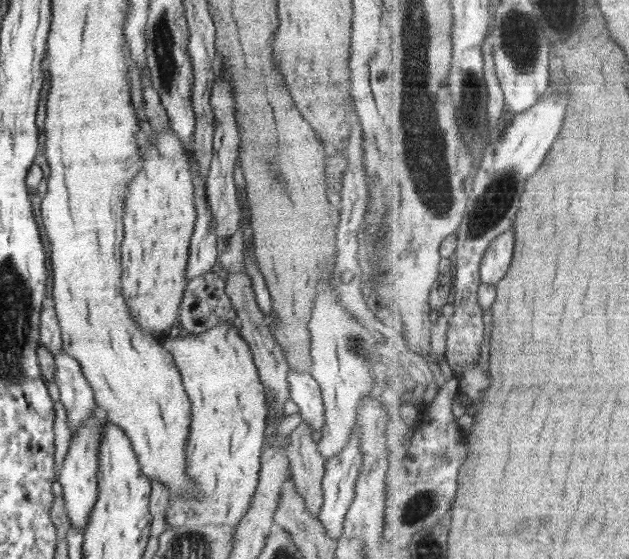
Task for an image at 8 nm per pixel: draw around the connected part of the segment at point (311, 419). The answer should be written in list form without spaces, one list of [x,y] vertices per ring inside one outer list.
[[[288,372],[290,399],[300,408],[302,421],[318,431],[324,425],[324,403],[318,383],[309,373]]]

